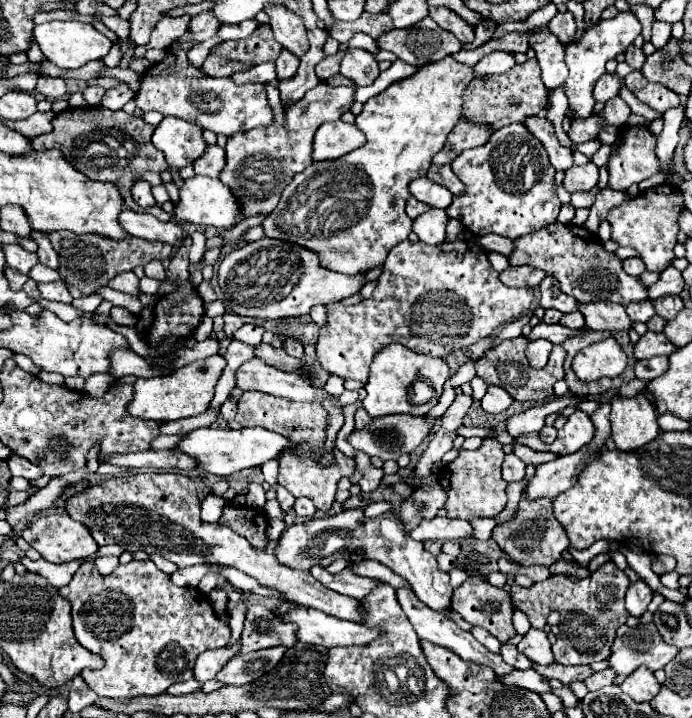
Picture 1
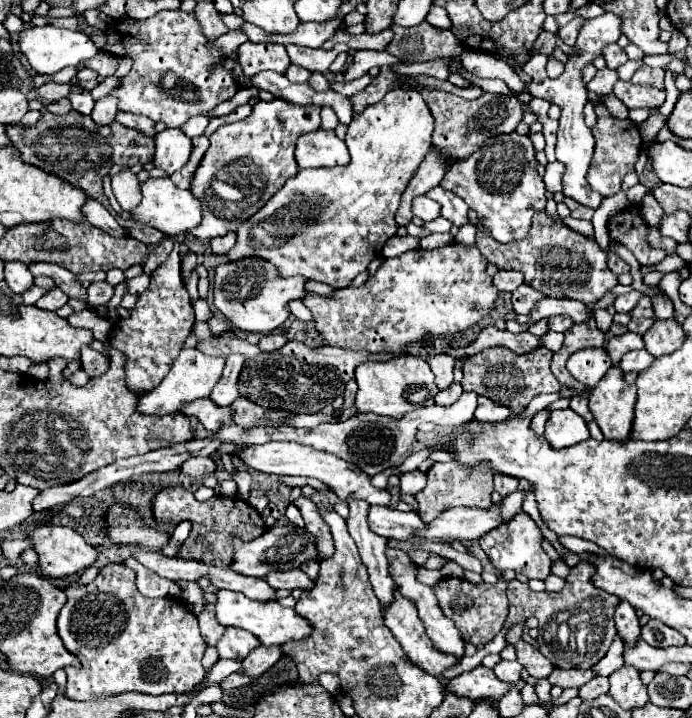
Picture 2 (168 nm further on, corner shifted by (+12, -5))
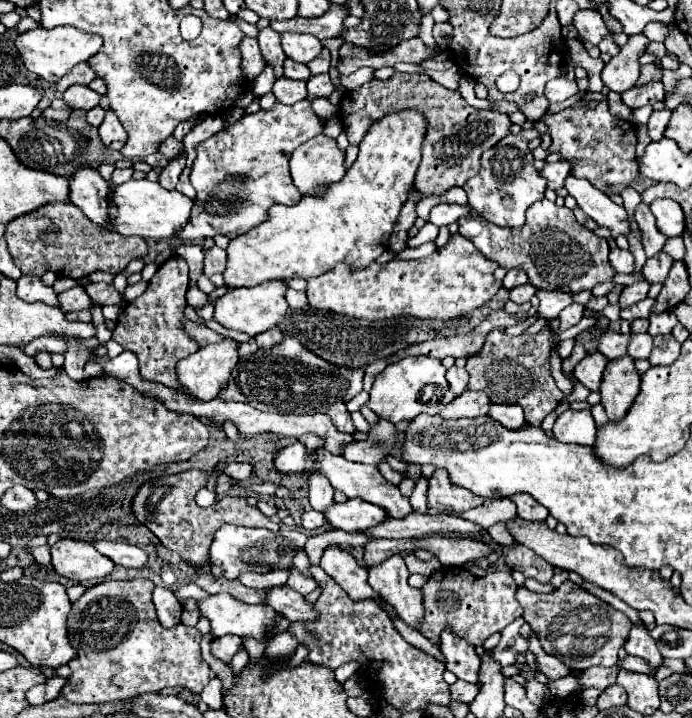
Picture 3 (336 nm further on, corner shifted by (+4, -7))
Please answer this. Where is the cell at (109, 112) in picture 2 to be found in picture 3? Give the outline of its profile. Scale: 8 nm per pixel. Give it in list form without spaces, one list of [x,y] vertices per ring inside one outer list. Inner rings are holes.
[[[112,110],[106,112],[106,118],[104,118],[102,126],[100,126],[100,138],[112,150],[120,150],[128,140],[128,134],[124,132],[124,126],[120,124],[118,116]]]

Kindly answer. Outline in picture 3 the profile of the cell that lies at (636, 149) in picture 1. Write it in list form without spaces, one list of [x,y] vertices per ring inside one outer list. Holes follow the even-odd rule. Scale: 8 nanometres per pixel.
[[[582,102],[558,114],[546,116],[552,144],[548,152],[572,162],[572,176],[586,178],[604,194],[620,194],[636,176],[636,126],[610,114],[608,102]]]

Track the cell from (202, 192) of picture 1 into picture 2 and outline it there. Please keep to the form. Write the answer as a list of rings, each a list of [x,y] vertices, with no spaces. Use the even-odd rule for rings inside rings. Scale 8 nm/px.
[[[150,178],[148,182],[140,184],[142,188],[142,202],[132,210],[134,220],[144,222],[166,236],[178,236],[202,222],[202,206],[200,200],[190,190],[180,190],[170,178]]]

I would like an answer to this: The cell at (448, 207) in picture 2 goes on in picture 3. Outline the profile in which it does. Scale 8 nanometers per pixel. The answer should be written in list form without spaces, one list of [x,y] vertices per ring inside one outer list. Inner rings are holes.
[[[538,200],[528,208],[524,228],[500,228],[474,214],[458,220],[460,234],[468,238],[488,260],[504,268],[524,268],[530,284],[544,290],[562,288],[564,292],[590,290],[594,284],[610,282],[614,268],[608,262],[608,242],[580,226],[566,206],[556,206],[550,200]]]

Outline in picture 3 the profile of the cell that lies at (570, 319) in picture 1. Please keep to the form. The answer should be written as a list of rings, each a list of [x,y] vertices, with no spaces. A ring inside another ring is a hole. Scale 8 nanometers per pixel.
[[[574,302],[574,304],[570,304],[568,308],[564,308],[564,310],[560,312],[560,332],[576,326],[576,324],[580,322],[582,314],[584,314],[584,306],[582,306],[582,304],[576,304],[576,302]]]

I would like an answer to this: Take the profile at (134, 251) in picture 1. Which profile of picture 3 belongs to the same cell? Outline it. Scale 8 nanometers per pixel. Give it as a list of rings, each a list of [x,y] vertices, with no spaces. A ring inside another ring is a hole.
[[[72,202],[46,204],[44,208],[36,208],[36,212],[28,212],[8,222],[4,238],[16,266],[22,270],[22,274],[30,276],[42,276],[48,270],[74,280],[80,280],[96,270],[118,274],[130,264],[130,260],[144,258],[148,254],[144,240],[138,236],[126,238],[92,224]]]

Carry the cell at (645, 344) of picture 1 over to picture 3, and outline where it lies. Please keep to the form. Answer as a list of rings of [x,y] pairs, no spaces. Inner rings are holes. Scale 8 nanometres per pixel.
[[[608,330],[608,332],[604,332],[604,336],[600,338],[598,352],[602,352],[608,360],[612,360],[612,358],[620,358],[620,356],[626,354],[628,342],[630,342],[630,336],[628,336],[628,334]]]

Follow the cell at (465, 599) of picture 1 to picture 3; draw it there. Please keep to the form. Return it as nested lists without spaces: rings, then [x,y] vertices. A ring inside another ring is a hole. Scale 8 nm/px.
[[[440,568],[420,588],[424,616],[420,632],[428,640],[440,644],[440,632],[450,628],[456,636],[468,640],[472,646],[480,646],[494,632],[502,632],[510,622],[522,616],[522,608],[516,600],[516,582],[510,570],[486,572],[478,578],[466,568]]]

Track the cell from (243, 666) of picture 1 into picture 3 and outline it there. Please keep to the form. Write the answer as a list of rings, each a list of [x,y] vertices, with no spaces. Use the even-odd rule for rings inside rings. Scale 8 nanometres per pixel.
[[[280,632],[276,636],[272,636],[272,640],[266,646],[266,658],[270,660],[280,660],[280,658],[288,658],[294,654],[294,650],[300,644],[296,644],[296,636],[290,636],[290,632]]]

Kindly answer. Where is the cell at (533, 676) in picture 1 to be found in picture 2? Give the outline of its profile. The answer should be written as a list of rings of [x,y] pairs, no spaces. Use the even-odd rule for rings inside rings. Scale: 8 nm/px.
[[[478,666],[472,672],[464,672],[460,676],[456,676],[450,684],[452,692],[458,696],[466,696],[472,700],[478,698],[496,698],[500,700],[504,694],[508,694],[512,686],[508,686],[508,682],[500,682],[494,674],[494,670],[486,668],[486,666]]]

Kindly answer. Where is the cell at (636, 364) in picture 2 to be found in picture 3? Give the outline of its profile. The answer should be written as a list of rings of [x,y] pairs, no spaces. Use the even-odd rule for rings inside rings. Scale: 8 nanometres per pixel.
[[[630,334],[630,344],[628,344],[628,354],[636,358],[648,358],[652,350],[652,336],[650,334]]]

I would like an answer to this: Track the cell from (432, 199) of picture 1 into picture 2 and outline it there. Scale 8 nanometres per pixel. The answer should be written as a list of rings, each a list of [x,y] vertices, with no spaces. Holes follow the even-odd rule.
[[[428,196],[414,198],[412,200],[412,214],[418,216],[418,218],[422,218],[422,220],[426,220],[426,222],[430,222],[430,220],[434,220],[434,218],[440,216],[440,204],[434,202],[434,200],[430,200]]]

